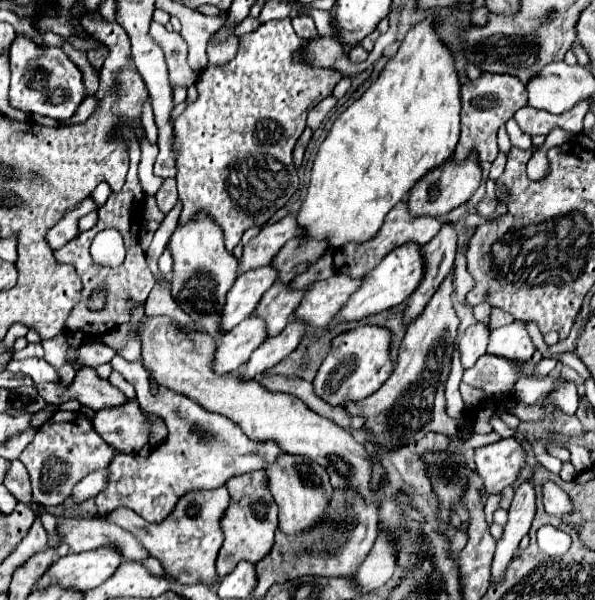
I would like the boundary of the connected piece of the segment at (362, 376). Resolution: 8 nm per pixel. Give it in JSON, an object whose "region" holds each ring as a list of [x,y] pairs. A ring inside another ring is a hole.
{"region":[[[363,325],[335,337],[329,355],[313,379],[315,395],[331,407],[343,407],[351,401],[361,401],[373,395],[393,371],[393,361],[389,359],[389,339],[391,333],[375,325]]]}

